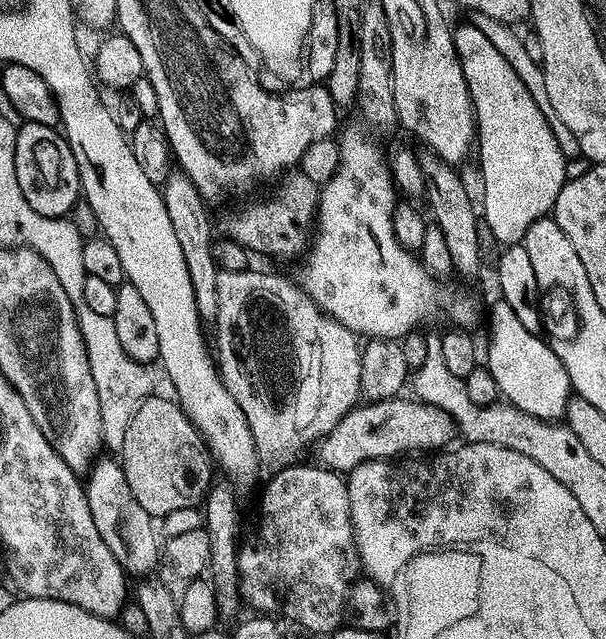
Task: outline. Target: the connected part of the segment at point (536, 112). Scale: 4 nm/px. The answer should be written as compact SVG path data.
M473 21L461 23L452 28L453 44L463 69L463 77L469 86L475 120L475 155L481 158L481 201L479 211L483 216L483 227L489 230L501 245L520 243L527 229L535 221L546 218L552 212L555 201L567 181L565 165L567 158L560 151L555 133L543 110L536 105L534 97L523 85L519 75L511 69L507 58L481 33Z

